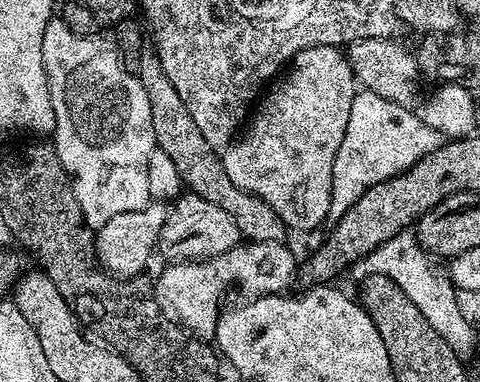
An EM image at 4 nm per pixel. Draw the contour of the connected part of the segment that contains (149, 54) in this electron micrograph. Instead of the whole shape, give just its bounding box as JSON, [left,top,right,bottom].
[136,49,288,243]

